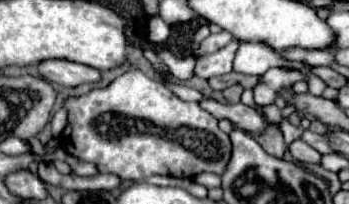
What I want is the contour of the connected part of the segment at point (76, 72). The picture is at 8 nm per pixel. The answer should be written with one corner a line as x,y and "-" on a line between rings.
43,60
35,68
43,80
51,80
69,88
83,82
97,82
101,78
99,70
69,60

